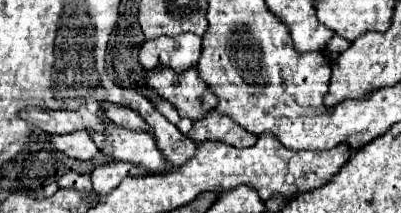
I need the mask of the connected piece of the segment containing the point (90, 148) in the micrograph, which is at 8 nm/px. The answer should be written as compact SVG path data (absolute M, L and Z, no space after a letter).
M74 131L66 135L48 135L48 141L54 145L56 151L62 151L74 159L86 161L96 155L96 145L86 131Z

